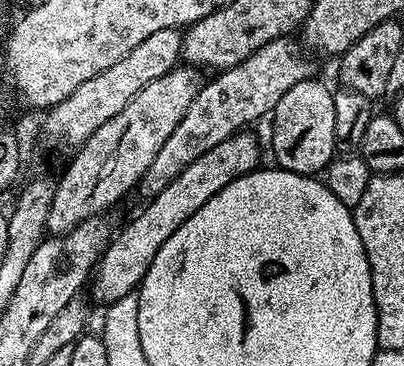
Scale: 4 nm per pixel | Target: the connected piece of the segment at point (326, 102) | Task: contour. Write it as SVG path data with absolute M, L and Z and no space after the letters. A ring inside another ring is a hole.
M309 78L298 82L298 86L290 86L286 94L282 94L282 102L278 102L276 111L271 113L272 120L272 152L276 155L275 163L287 170L303 176L323 173L334 159L336 139L334 138L334 92L328 89L317 78Z

